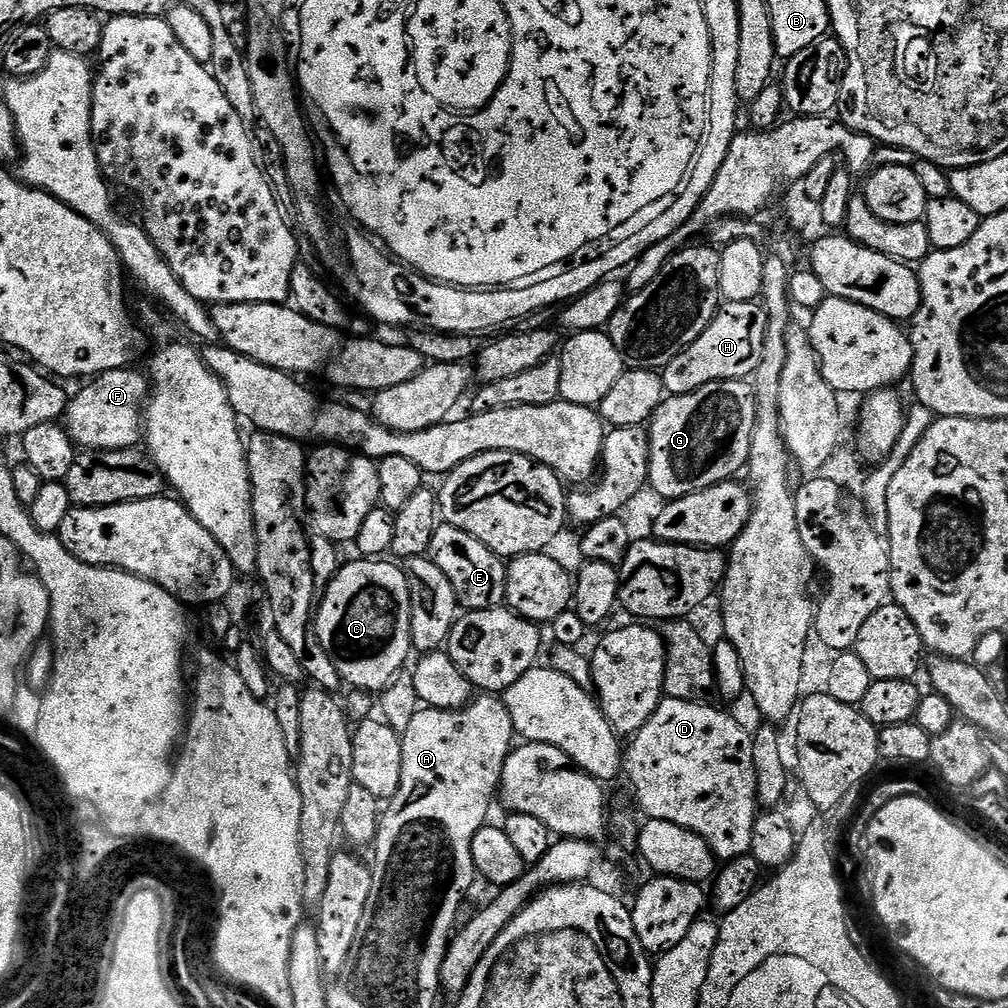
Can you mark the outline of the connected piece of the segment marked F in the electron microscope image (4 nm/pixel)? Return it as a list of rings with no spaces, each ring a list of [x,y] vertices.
[[[131,367],[119,368],[89,379],[77,396],[68,401],[68,410],[62,420],[72,441],[81,449],[101,452],[134,448],[141,443],[144,427],[144,410],[150,395],[150,380],[147,375],[132,372]]]

